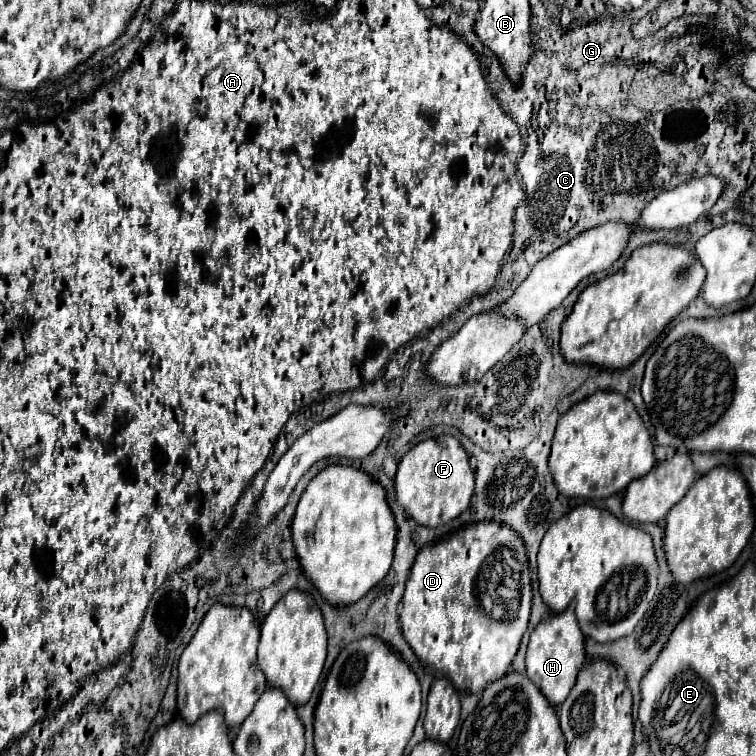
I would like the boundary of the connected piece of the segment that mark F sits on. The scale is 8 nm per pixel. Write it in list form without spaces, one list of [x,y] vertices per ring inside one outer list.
[[[452,435],[420,441],[402,457],[396,473],[396,499],[418,525],[444,525],[470,505],[474,493],[474,471],[470,469],[468,459],[466,449]]]

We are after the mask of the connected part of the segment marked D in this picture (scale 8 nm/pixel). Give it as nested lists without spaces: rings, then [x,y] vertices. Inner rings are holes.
[[[486,521],[480,527],[462,527],[436,541],[436,545],[424,545],[424,549],[420,549],[406,581],[400,625],[404,639],[422,663],[444,673],[460,693],[478,693],[488,683],[506,675],[528,629],[530,605],[532,585],[522,539],[510,529],[510,525]],[[484,605],[502,607],[502,617],[496,619],[494,611],[484,611]]]

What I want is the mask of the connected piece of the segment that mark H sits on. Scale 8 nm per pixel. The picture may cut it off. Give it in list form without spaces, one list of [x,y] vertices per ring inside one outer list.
[[[572,609],[564,613],[556,613],[544,621],[538,623],[538,627],[530,635],[528,653],[526,653],[526,667],[530,681],[548,697],[552,705],[564,703],[570,689],[576,683],[576,675],[584,663],[584,635],[580,633],[578,621],[572,613]]]

